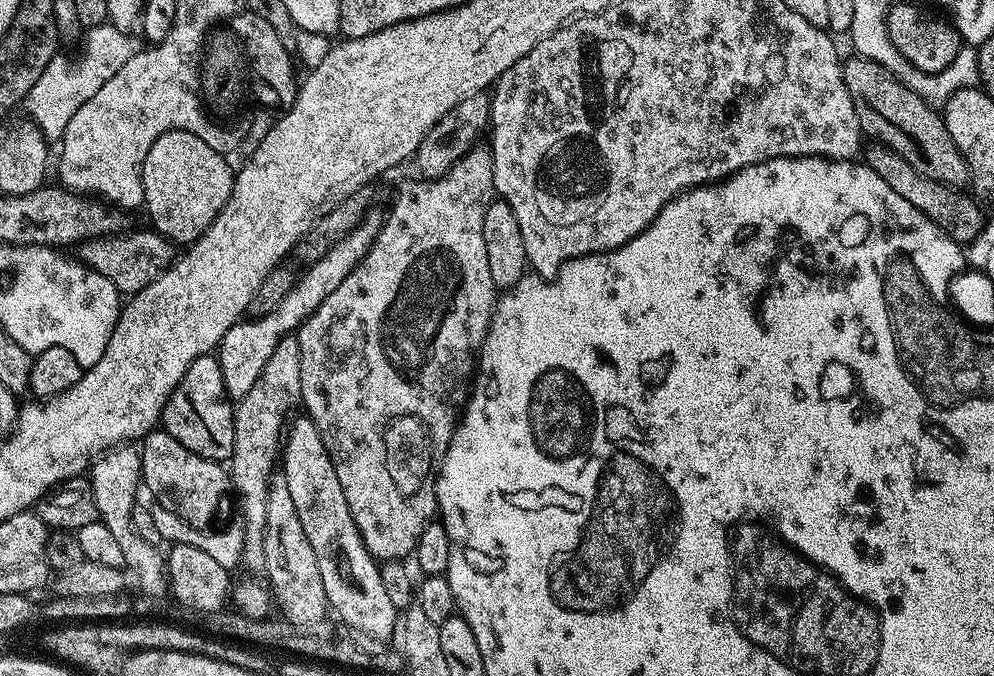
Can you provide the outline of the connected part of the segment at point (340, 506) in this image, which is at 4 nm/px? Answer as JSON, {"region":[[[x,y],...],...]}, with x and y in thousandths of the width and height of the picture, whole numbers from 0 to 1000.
{"region":[[[302,612],[295,627],[293,623],[289,629],[284,651],[284,707],[290,714],[296,749],[300,749],[300,766],[304,771],[304,784],[308,784],[316,825],[320,825],[320,849],[324,849],[331,901],[339,905],[351,923],[351,930],[389,948],[397,929],[399,933],[400,902],[396,891],[392,891],[388,867],[384,867],[382,834],[371,820],[352,760],[352,749],[348,749],[344,713],[340,713],[324,642],[320,642],[320,630],[308,612]]]}

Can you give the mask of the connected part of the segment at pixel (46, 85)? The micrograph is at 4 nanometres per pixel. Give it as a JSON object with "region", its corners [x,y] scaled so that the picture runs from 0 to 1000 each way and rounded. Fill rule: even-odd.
{"region":[[[110,33],[88,43],[87,52],[85,72],[77,80],[76,89],[58,80],[48,93],[46,104],[42,104],[38,121],[34,121],[28,136],[28,172],[48,210],[56,210],[63,203],[66,186],[70,186],[70,175],[74,175],[80,161],[80,154],[76,151],[91,151],[92,142],[99,139],[99,133],[103,133],[103,127],[107,127],[107,121],[111,121],[111,115],[115,115],[115,109],[119,109],[119,104],[135,80],[133,53],[129,47],[121,47]],[[72,145],[76,146],[73,154]]]}

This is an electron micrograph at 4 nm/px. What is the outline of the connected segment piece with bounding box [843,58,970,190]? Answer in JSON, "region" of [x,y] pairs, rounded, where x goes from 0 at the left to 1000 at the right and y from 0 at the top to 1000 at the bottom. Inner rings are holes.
{"region":[[[856,87],[848,90],[849,120],[866,185],[871,186],[872,194],[874,189],[885,206],[882,209],[886,214],[897,219],[908,237],[915,240],[924,257],[954,278],[969,280],[969,272],[973,274],[976,266],[974,241],[964,222],[960,204],[956,204],[949,170],[883,92]]]}

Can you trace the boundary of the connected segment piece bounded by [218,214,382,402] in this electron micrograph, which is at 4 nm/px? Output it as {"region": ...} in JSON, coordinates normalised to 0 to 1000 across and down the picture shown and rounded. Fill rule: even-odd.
{"region":[[[378,317],[367,320],[366,327],[352,348],[341,355],[320,388],[305,398],[306,410],[304,405],[299,413],[295,426],[280,447],[274,463],[246,472],[221,501],[221,546],[229,584],[234,593],[240,595],[247,583],[252,583],[252,571],[260,565],[260,553],[264,553],[268,536],[272,536],[272,524],[276,524],[282,501],[297,493],[302,481],[316,464],[316,459],[320,459],[320,453],[324,453],[324,447],[328,447],[328,441],[332,441],[332,435],[336,435],[336,429],[344,423],[348,405],[360,395],[362,383],[370,374],[378,348],[382,345],[383,330],[383,321],[378,321]]]}

